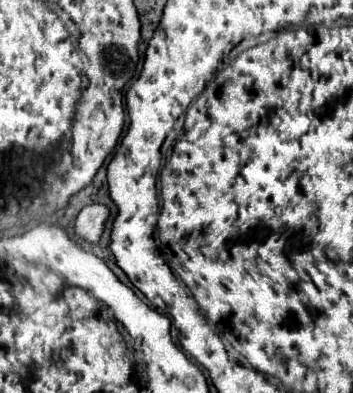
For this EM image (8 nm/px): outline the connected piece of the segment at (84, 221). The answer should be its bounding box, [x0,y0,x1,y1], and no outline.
[76,205,108,243]

